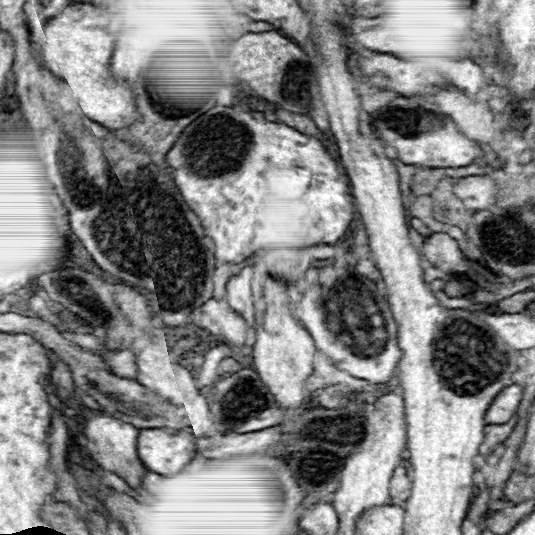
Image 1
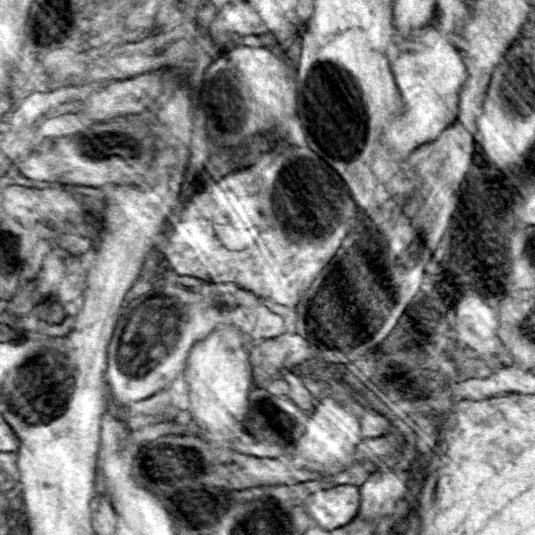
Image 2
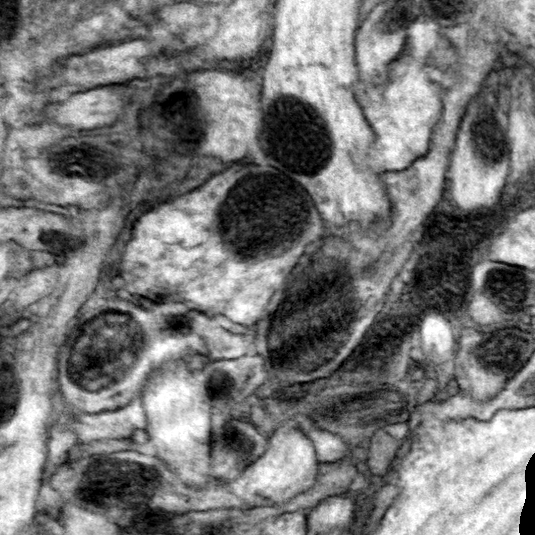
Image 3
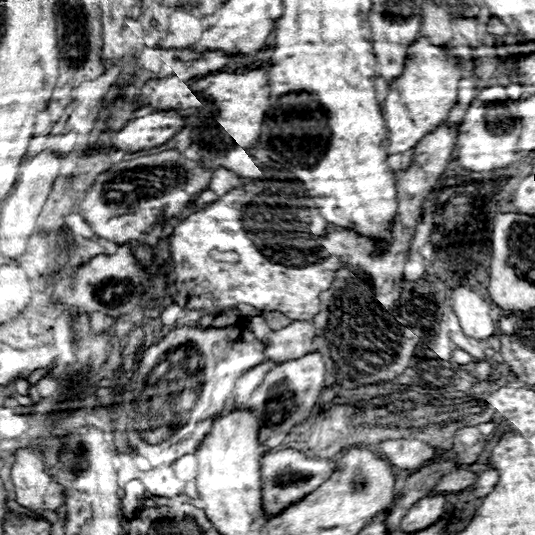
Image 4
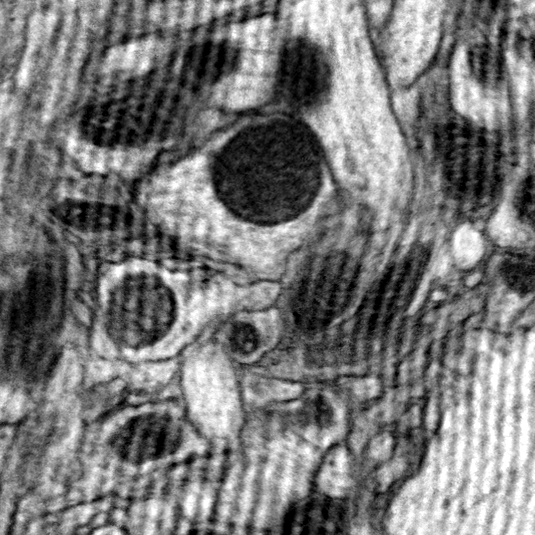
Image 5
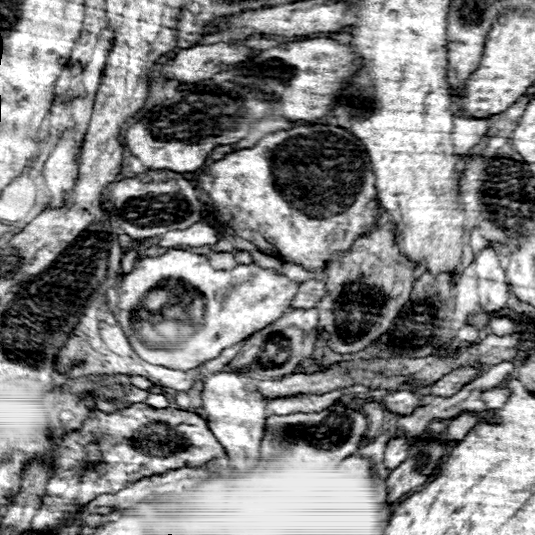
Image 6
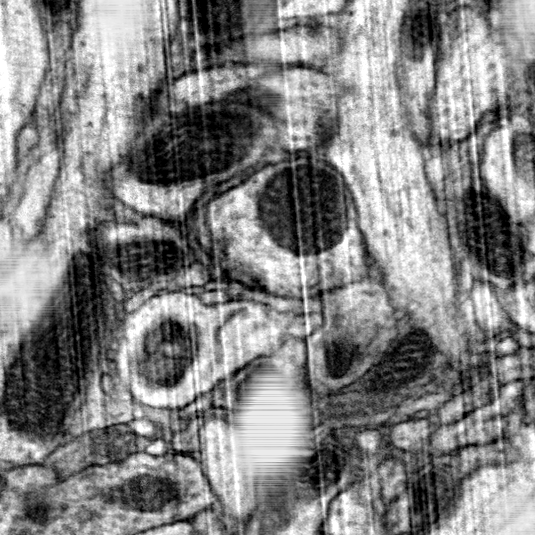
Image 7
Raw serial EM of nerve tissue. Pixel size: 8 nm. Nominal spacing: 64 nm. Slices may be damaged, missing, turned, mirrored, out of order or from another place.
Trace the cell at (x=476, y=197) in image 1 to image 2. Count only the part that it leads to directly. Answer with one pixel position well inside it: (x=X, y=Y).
(x=25, y=204)

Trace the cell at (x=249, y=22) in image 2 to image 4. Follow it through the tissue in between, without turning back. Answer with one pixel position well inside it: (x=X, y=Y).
(x=239, y=28)

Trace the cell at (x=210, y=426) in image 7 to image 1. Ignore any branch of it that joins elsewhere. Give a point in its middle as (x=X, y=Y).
(x=283, y=355)

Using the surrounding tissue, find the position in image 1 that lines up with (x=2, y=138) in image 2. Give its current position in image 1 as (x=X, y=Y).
(x=496, y=118)

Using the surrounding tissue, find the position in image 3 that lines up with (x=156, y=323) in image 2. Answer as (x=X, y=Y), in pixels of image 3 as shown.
(x=109, y=338)

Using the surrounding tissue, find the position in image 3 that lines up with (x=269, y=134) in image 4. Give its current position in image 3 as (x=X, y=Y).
(x=271, y=142)

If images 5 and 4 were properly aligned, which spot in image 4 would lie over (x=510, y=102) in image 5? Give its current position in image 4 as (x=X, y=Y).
(x=515, y=155)

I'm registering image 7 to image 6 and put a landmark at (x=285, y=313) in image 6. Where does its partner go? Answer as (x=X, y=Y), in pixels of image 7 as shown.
(x=275, y=345)

